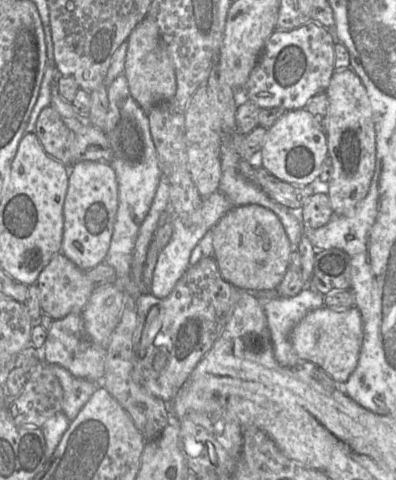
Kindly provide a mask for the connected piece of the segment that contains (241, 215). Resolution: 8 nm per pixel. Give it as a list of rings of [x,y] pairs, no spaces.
[[[257,204],[233,206],[212,228],[213,257],[221,277],[241,291],[275,290],[289,267],[293,249],[278,216]]]

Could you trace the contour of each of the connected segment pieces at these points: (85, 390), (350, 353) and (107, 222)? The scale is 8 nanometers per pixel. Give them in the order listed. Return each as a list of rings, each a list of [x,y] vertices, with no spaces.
[[[57,364],[50,366],[63,389],[61,412],[64,413],[71,422],[101,383],[77,378]]]
[[[327,306],[310,311],[290,333],[299,360],[311,362],[338,384],[345,384],[355,370],[364,337],[364,323],[358,308],[332,309]]]
[[[78,161],[69,170],[63,206],[63,237],[60,253],[78,268],[88,271],[103,263],[108,252],[118,210],[118,183],[110,163]]]

